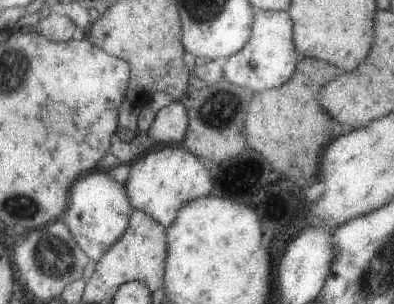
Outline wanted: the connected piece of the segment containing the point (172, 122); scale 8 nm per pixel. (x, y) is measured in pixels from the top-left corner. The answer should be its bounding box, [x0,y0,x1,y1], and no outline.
[147,101,189,147]

